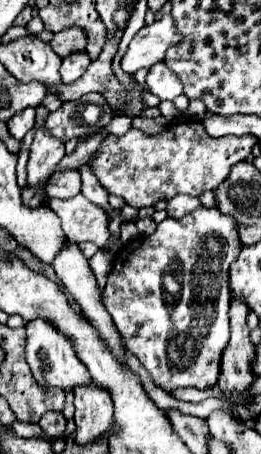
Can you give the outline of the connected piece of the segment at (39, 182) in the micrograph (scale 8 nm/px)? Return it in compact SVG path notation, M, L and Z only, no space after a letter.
M42 124L34 132L34 142L30 146L30 160L28 160L28 186L36 190L44 188L44 178L52 174L56 164L64 158L64 142L52 136L46 126Z

